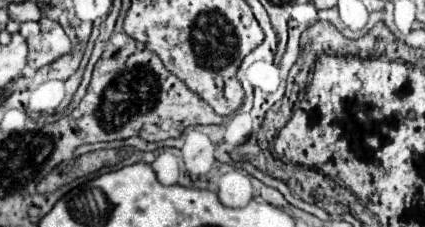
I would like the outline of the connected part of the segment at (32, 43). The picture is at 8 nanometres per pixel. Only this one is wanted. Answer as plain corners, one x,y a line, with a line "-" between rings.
43,16
37,22
23,22
21,36
27,40
29,46
27,64
31,70
51,64
53,60
71,50
71,42
63,28
47,16

